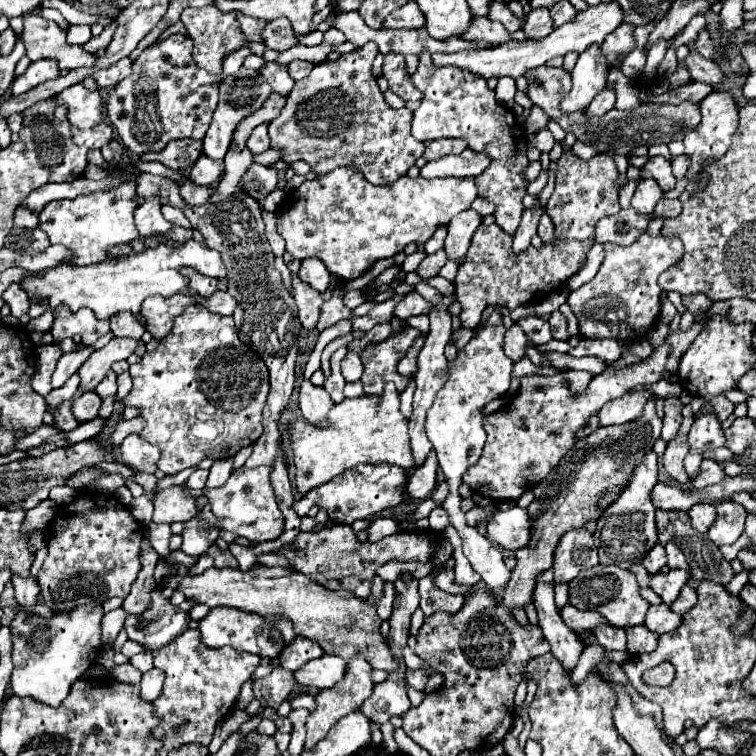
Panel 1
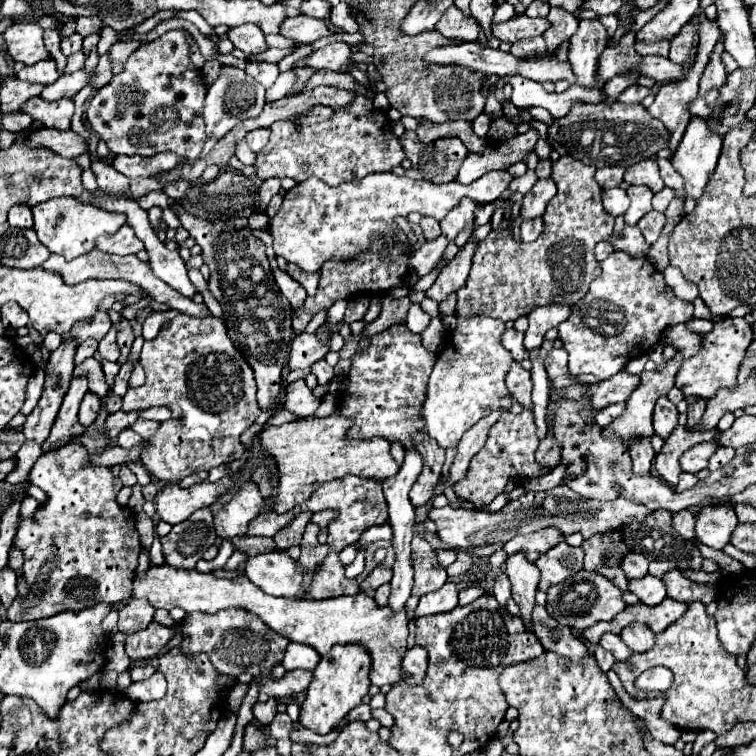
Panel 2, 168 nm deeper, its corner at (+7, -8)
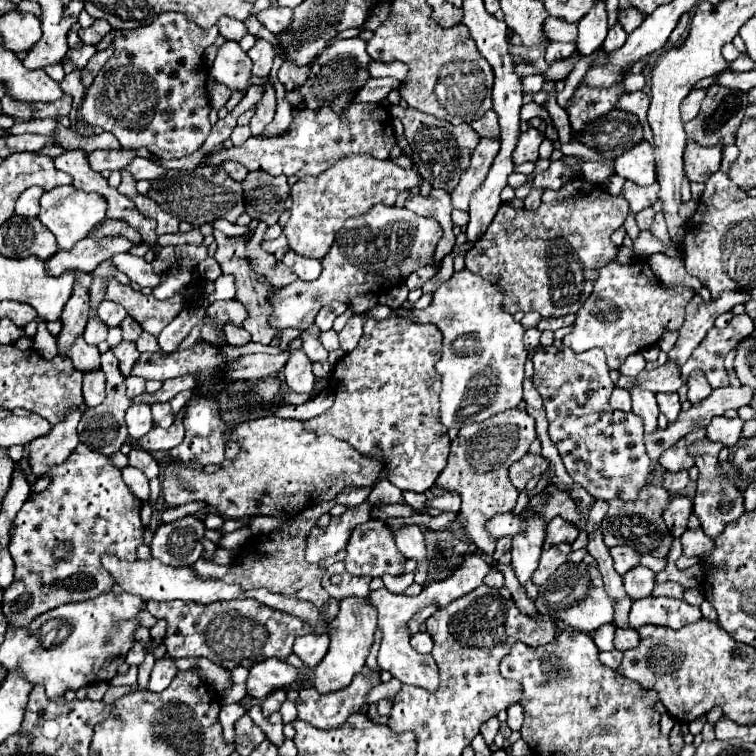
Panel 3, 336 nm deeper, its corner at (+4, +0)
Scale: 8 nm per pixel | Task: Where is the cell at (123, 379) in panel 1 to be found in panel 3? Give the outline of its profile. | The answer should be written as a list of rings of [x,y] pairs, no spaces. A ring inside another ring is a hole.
[[[122,341],[120,345],[112,347],[112,353],[114,353],[116,359],[120,361],[120,371],[122,371],[122,375],[128,377],[128,375],[130,375],[130,369],[134,367],[134,361],[138,361],[138,355],[140,355],[138,349],[136,349],[136,345],[130,343],[130,341]]]

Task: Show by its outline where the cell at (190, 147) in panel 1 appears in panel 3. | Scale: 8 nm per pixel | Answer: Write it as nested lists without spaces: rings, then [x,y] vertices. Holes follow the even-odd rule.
[[[108,149],[108,151],[92,151],[88,153],[88,163],[90,163],[90,169],[92,171],[116,171],[116,169],[124,169],[126,163],[130,163],[132,159],[136,157],[136,153],[132,149],[122,149],[122,151],[114,151],[114,149]]]

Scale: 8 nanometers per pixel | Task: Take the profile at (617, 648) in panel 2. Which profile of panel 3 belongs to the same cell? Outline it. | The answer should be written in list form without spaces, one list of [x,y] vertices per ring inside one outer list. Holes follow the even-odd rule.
[[[602,625],[600,629],[596,629],[594,633],[592,633],[592,639],[594,639],[594,643],[596,643],[596,647],[600,649],[600,651],[610,651],[610,649],[614,649],[614,645],[612,645],[612,639],[614,639],[614,625]]]

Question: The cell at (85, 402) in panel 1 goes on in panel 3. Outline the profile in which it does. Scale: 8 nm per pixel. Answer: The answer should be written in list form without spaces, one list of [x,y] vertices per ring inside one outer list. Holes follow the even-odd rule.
[[[100,369],[84,373],[84,401],[88,407],[96,407],[104,401],[104,389],[106,389],[106,377]]]

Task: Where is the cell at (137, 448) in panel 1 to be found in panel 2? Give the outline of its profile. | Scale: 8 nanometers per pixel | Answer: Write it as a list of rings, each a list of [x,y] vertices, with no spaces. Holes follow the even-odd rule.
[[[123,429],[123,431],[119,433],[119,437],[117,437],[117,443],[119,443],[123,449],[137,447],[141,441],[143,441],[143,439],[141,439],[141,435],[137,435],[137,433],[135,433],[135,431],[131,431],[131,429]]]

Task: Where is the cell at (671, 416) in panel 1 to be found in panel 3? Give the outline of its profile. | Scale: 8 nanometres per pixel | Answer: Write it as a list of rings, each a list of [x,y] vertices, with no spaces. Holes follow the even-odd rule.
[[[658,393],[656,401],[658,401],[660,411],[668,417],[668,421],[674,421],[678,417],[678,413],[680,413],[678,393]]]

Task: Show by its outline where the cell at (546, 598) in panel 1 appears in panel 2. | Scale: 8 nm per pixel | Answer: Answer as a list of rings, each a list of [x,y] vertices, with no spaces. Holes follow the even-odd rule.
[[[517,553],[515,557],[507,559],[505,571],[511,581],[513,599],[521,609],[521,619],[525,621],[525,627],[533,633],[531,613],[535,607],[535,593],[537,593],[537,585],[539,585],[539,569],[533,563],[529,563],[523,555]]]

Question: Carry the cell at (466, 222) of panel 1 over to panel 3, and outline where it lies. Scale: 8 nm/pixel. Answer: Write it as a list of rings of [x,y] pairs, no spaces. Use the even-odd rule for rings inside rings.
[[[482,137],[480,143],[476,145],[474,153],[472,153],[470,169],[460,177],[458,187],[452,191],[452,205],[456,209],[468,211],[468,201],[470,201],[474,189],[478,185],[482,185],[482,181],[486,179],[486,173],[488,173],[488,169],[492,165],[496,153],[498,153],[498,139]]]

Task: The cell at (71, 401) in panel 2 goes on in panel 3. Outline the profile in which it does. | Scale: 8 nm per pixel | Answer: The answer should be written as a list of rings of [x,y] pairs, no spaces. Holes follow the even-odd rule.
[[[72,409],[62,423],[52,427],[52,431],[46,437],[38,437],[38,441],[30,443],[28,461],[32,467],[32,475],[36,479],[44,477],[50,467],[64,463],[76,449],[78,445],[76,425],[80,421],[80,415],[82,415],[80,409]]]

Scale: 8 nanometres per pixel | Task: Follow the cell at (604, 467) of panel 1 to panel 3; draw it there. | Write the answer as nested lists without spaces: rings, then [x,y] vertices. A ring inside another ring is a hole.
[[[722,291],[722,295],[710,303],[704,303],[696,293],[686,307],[686,321],[680,329],[680,337],[676,347],[668,353],[670,361],[686,363],[690,353],[700,345],[702,337],[714,327],[714,319],[726,311],[732,311],[736,305],[746,305],[750,301],[750,293],[744,291]]]

